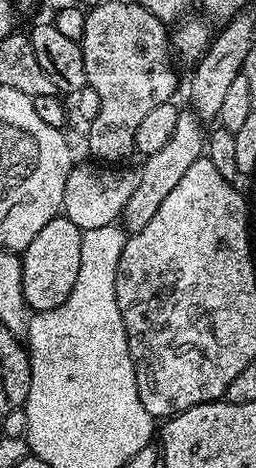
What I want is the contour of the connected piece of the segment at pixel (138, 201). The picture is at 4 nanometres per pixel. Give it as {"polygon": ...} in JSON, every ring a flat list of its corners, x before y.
{"polygon":[[193,112,179,113,176,120,176,128,172,131,172,137,168,139,168,144,160,148,160,152,152,152,141,159,142,171,136,174,136,181,127,203,124,204,120,217,121,225,124,227,127,235,140,232,148,220,152,220,156,208,160,208,160,203,172,192,177,181,188,172,188,168,196,162,198,158,203,157,204,147,207,143,207,135,202,132,204,123,197,114]]}

